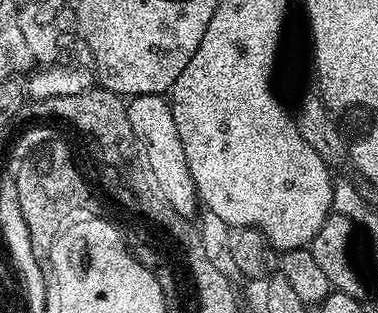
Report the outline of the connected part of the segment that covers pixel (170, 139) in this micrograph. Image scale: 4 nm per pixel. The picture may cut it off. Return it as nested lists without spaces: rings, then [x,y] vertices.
[[[140,94],[127,102],[127,115],[135,135],[150,159],[150,171],[154,171],[156,190],[178,211],[178,215],[192,219],[197,216],[202,202],[196,196],[194,175],[190,175],[190,163],[186,163],[186,150],[182,147],[178,127],[175,126],[171,102],[161,94]]]

